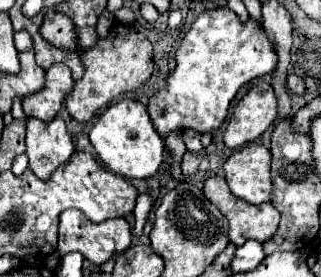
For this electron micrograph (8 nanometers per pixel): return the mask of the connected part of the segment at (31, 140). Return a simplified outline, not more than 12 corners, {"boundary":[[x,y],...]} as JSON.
{"boundary":[[30,117],[26,155],[42,181],[70,161],[74,143],[60,117]]}

